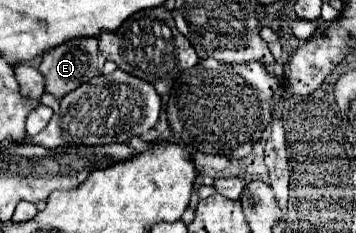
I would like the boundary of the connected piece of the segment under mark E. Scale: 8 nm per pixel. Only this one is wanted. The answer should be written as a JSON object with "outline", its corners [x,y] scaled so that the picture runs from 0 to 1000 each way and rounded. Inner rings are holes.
{"outline":[[[199,167],[121,236],[121,262],[110,279],[110,305],[126,322],[126,399],[143,399],[149,416],[171,425],[188,399],[211,391],[222,365],[244,356],[256,330],[272,322],[272,167]]]}

